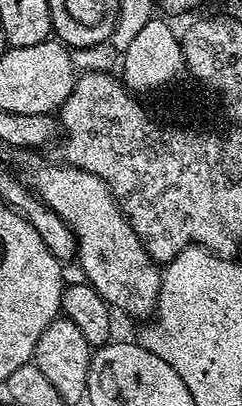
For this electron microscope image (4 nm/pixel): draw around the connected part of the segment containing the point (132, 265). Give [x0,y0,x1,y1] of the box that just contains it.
[29,161,163,316]

